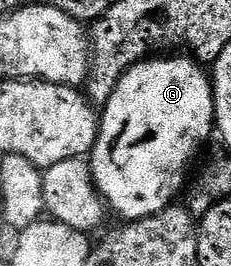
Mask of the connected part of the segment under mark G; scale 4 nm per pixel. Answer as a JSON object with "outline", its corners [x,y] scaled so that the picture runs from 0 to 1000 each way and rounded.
{"outline":[[[749,211],[736,226],[628,218],[580,241],[528,282],[433,425],[420,541],[394,575],[403,688],[437,752],[485,793],[494,782],[541,835],[632,827],[641,812],[684,812],[736,778],[784,703],[788,722],[805,703],[818,613],[866,579],[905,508],[926,508],[931,395],[909,274],[848,222],[801,211]]]}

